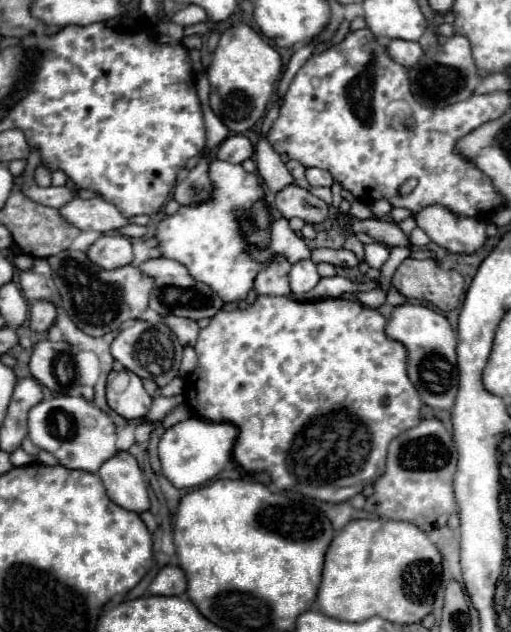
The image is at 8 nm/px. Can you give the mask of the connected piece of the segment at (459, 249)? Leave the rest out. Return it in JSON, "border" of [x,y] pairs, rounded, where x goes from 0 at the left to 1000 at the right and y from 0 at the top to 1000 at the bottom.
{"border":[[[834,328],[814,340],[814,353],[834,372],[877,400],[924,403],[951,381],[947,350],[932,343],[892,343],[869,328]]]}

